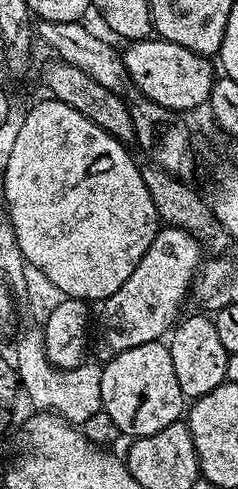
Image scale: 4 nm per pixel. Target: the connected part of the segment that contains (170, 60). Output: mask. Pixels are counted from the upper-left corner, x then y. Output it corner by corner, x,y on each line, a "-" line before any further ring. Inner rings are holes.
159,38
133,40
125,48
128,49
123,49
122,55
128,76
143,96
158,102
158,106
166,106
172,112
181,114
187,114
191,108
203,109
207,105
214,79
213,61
209,57

